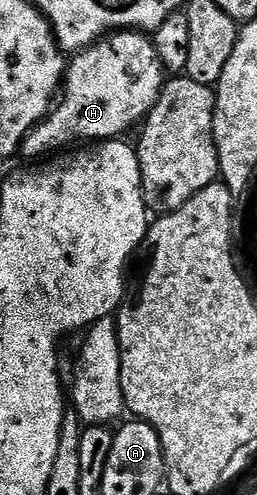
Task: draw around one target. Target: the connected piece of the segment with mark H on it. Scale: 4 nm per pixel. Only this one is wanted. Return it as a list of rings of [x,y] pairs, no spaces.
[[[134,30],[110,33],[89,45],[84,52],[76,52],[70,57],[61,95],[47,119],[23,139],[22,155],[47,158],[80,142],[106,142],[126,137],[126,132],[153,110],[164,83],[165,69],[150,35]]]

